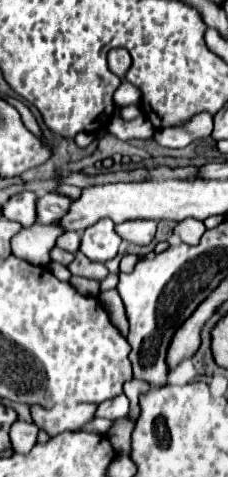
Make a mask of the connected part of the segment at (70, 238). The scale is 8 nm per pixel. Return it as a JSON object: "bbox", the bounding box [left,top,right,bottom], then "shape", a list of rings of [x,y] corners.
{"bbox":[55,232,81,252],"shape":[[[63,232],[57,238],[57,244],[55,246],[63,248],[67,252],[77,252],[79,250],[79,240],[81,240],[81,234],[79,232]]]}

